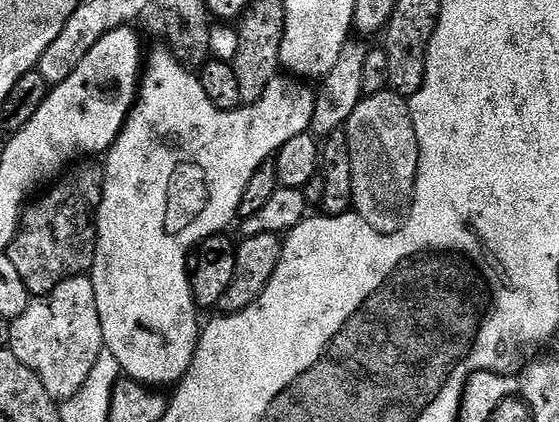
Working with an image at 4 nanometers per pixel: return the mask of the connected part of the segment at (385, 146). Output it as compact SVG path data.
M396 91L366 95L349 115L347 131L353 139L351 204L377 232L399 232L413 209L419 166L418 125L413 123L406 97Z

